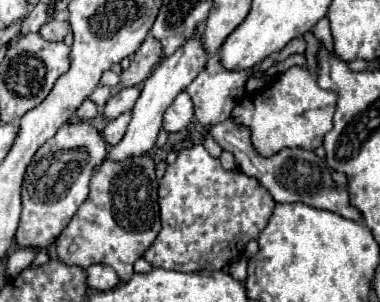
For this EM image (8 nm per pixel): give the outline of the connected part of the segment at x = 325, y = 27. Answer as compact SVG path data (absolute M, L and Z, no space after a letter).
M322 18L316 26L314 26L314 36L318 38L318 40L322 40L324 42L324 46L330 50L330 52L334 52L334 48L332 48L332 36L330 36L330 20L328 18Z

